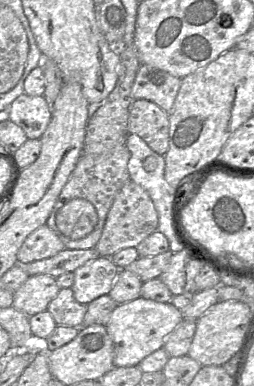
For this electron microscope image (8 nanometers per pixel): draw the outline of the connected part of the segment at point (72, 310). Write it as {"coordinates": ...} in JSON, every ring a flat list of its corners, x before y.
{"coordinates":[[62,288,49,303,47,311,58,326,80,328,83,326,87,305,76,301,71,288]]}

